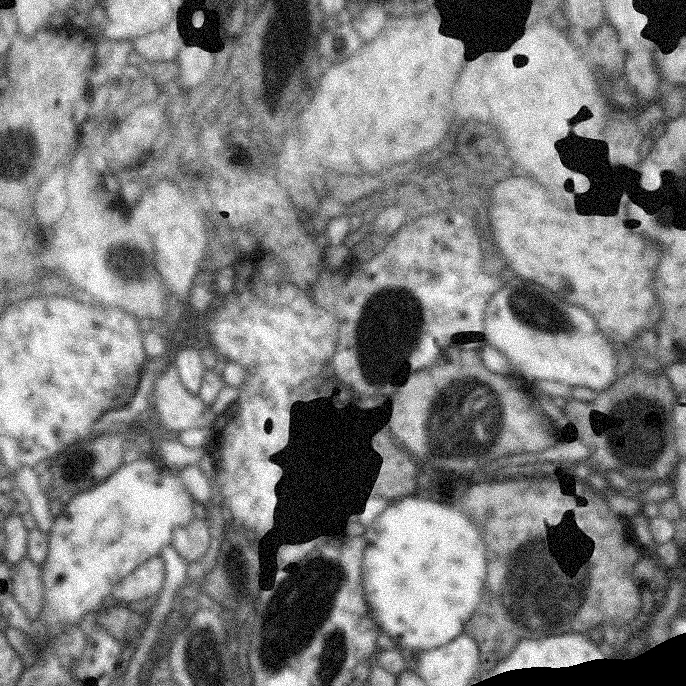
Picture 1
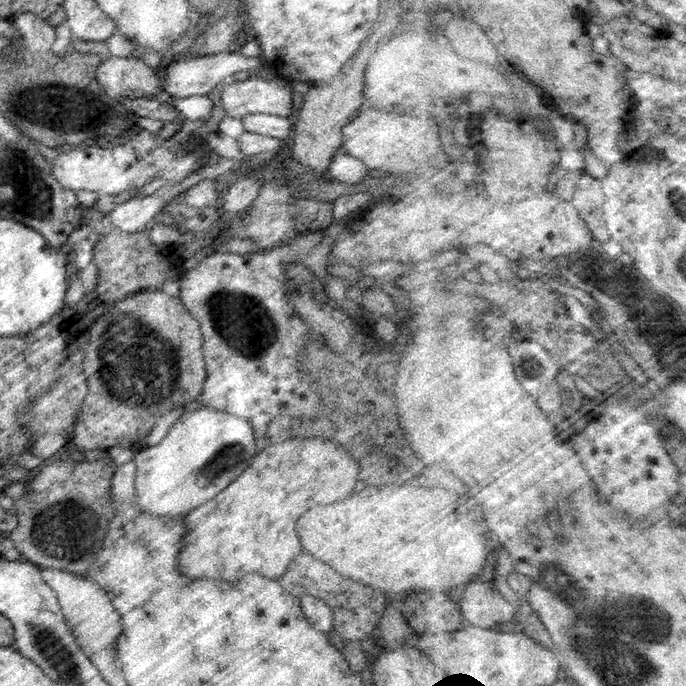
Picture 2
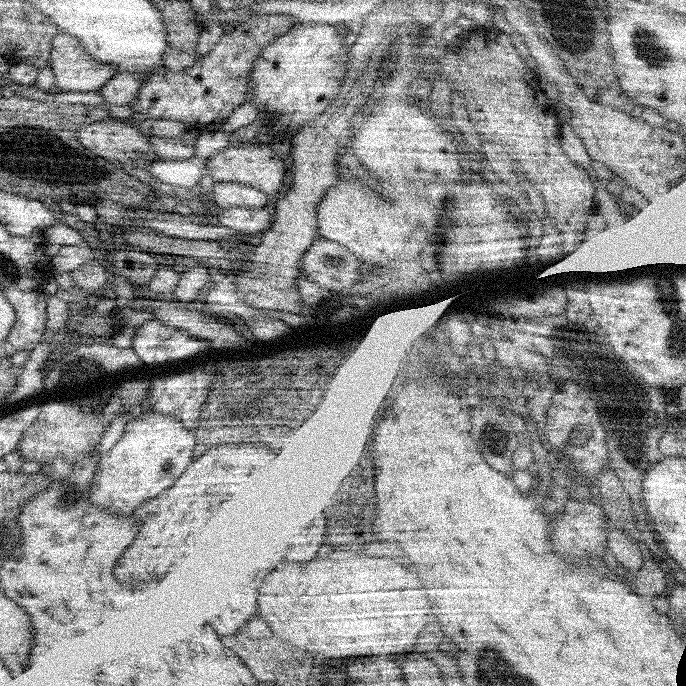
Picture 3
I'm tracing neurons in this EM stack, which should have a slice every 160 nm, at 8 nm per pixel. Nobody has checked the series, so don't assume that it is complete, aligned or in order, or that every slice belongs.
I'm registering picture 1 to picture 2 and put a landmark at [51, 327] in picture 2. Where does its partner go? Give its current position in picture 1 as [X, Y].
[450, 513]

